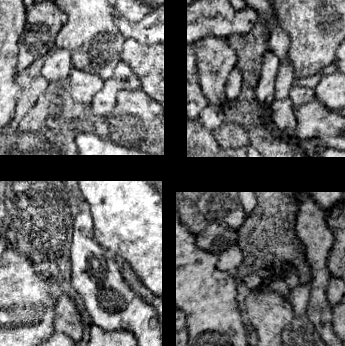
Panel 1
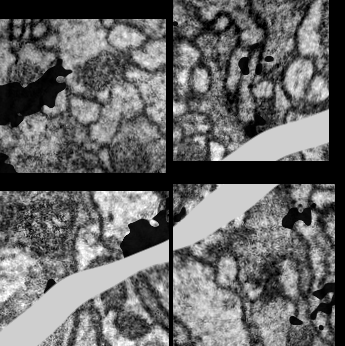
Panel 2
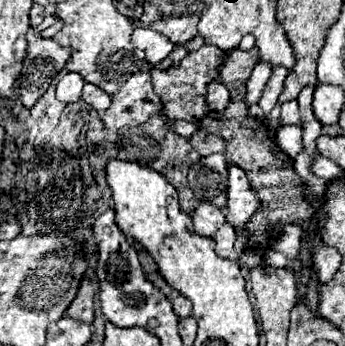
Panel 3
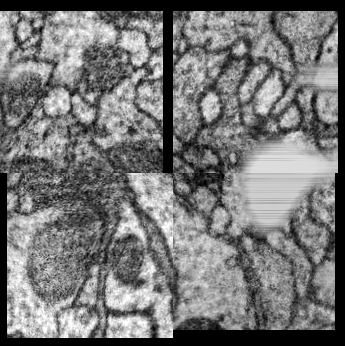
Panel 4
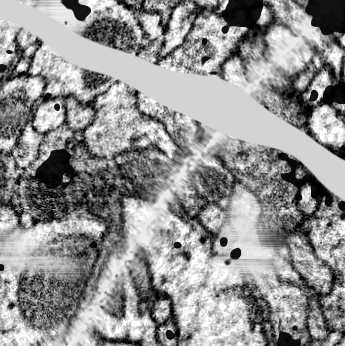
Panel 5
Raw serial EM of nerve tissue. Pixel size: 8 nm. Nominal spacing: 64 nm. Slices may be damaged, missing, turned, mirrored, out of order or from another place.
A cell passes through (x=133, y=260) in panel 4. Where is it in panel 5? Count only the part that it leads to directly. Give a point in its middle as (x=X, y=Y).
(x=118, y=313)

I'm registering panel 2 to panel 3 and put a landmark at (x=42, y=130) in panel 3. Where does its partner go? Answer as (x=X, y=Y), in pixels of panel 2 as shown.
(x=30, y=144)

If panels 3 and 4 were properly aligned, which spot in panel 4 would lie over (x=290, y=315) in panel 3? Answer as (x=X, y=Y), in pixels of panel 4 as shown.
(x=288, y=300)

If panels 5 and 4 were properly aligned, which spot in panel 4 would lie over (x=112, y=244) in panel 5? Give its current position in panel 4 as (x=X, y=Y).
(x=130, y=202)

